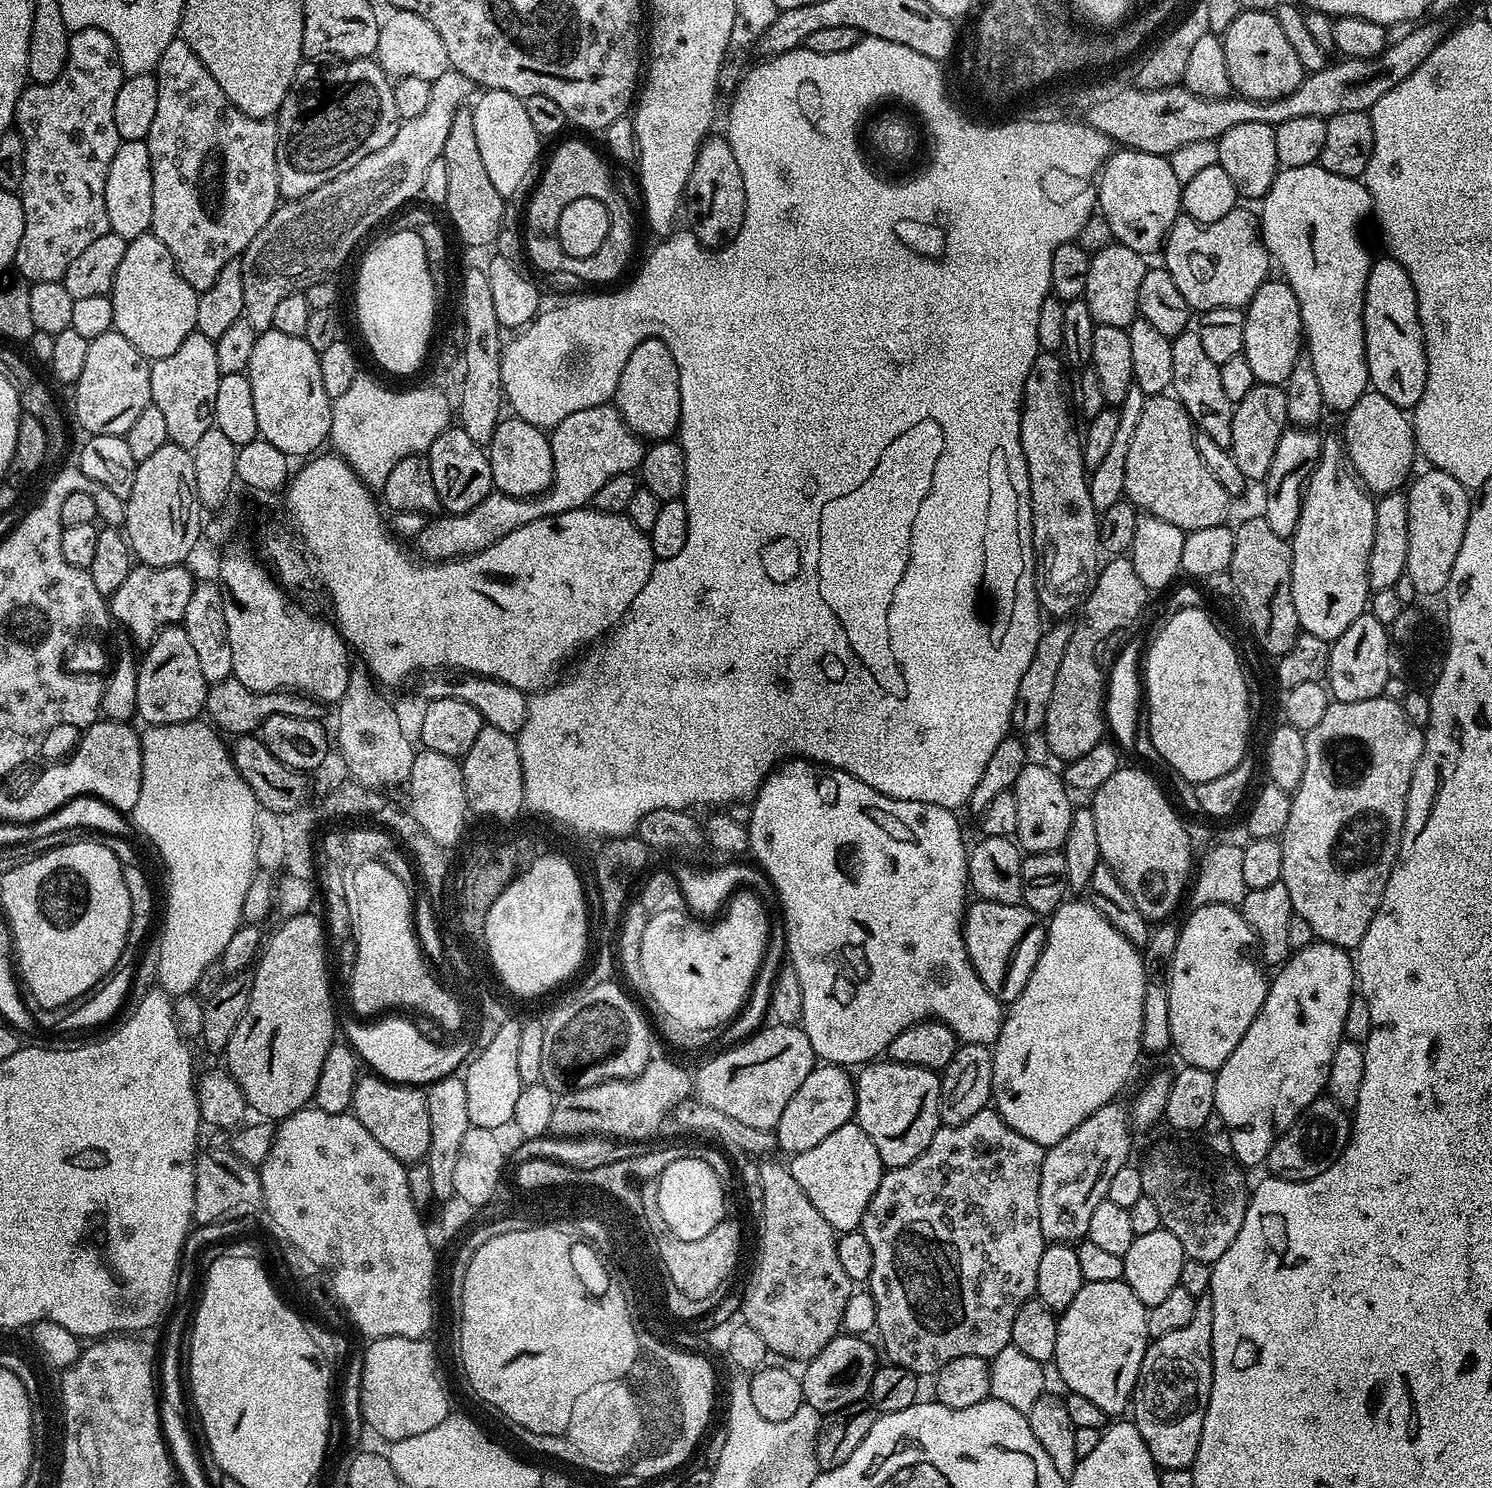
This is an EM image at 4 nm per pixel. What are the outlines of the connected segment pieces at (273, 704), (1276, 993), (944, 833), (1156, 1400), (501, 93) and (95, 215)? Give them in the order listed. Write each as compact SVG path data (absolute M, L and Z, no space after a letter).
M234 678L211 685L204 707L207 719L224 734L227 732L232 732L231 734L255 733L264 720L271 716L293 716L303 720L320 720L323 712L326 712L325 705L313 700L310 696L298 692L246 690L246 686L242 686L242 682L238 682Z
M1313 942L1313 944L1305 948L1295 949L1288 959L1279 965L1277 972L1280 973L1276 977L1274 975L1271 977L1268 993L1262 1002L1262 1010L1258 1010L1254 1022L1250 1022L1250 1030L1246 1030L1246 1034L1242 1034L1242 1042L1238 1042L1238 1046L1234 1046L1234 1054L1230 1054L1230 1058L1226 1058L1226 1062L1216 1072L1215 1115L1225 1120L1226 1139L1228 1138L1229 1142L1232 1143L1233 1154L1231 1153L1231 1155L1234 1157L1235 1163L1241 1166L1249 1166L1248 1164L1263 1165L1270 1154L1270 1146L1274 1146L1276 1139L1296 1121L1296 1117L1306 1110L1306 1106L1310 1106L1310 1102L1317 1100L1327 1089L1328 1067L1334 1058L1334 1050L1338 1050L1341 1040L1345 1039L1346 1009L1350 1007L1354 989L1358 984L1353 957L1345 949L1323 942Z
M792 758L792 759L789 759L789 760L788 760L788 761L787 761L787 762L785 762L785 763L783 763L783 764L781 764L781 765L779 765L779 766L777 766L777 767L775 767L775 768L773 768L773 770L772 770L772 772L771 772L771 773L770 773L770 774L769 774L769 776L767 776L767 777L766 777L766 778L765 778L765 780L764 780L764 784L763 784L763 785L762 785L762 787L761 787L761 788L760 788L760 789L758 789L758 791L757 791L757 792L756 792L756 795L755 795L755 797L754 797L754 799L753 799L753 800L752 800L752 801L751 801L751 804L750 804L750 805L751 805L751 810L752 810L752 816L751 816L751 817L750 817L750 818L749 818L749 820L748 820L748 822L747 822L747 825L746 825L746 827L747 827L747 830L748 830L748 846L749 846L749 849L750 849L750 852L751 852L751 855L753 855L753 854L754 854L754 855L756 855L756 860L757 860L757 861L756 861L756 860L755 860L755 863L756 863L756 864L757 864L757 865L759 865L759 867L760 867L760 868L761 868L761 869L762 869L762 871L763 871L763 873L764 873L764 875L765 875L765 876L767 876L767 877L768 877L768 879L769 879L769 880L771 880L771 882L772 882L772 887L773 887L773 889L774 889L774 892L775 892L775 895L776 895L776 896L777 896L777 897L778 897L778 900L779 900L779 896L780 896L780 908L781 908L781 910L782 910L782 911L784 911L784 928L785 928L785 930L786 930L786 931L788 931L788 956L787 956L787 959L788 959L788 960L789 960L789 961L790 961L790 963L791 963L791 964L792 964L792 966L793 966L793 968L794 968L794 971L795 971L795 973L796 973L796 974L798 974L798 983L799 983L799 985L800 985L800 986L801 986L801 988L802 988L802 1014L801 1014L801 1016L800 1016L800 1020L801 1020L801 1021L802 1021L802 1027L803 1027L803 1029L804 1029L804 1033L805 1033L805 1034L806 1034L806 1038L810 1038L810 1046L814 1046L814 1050L815 1050L815 1051L816 1051L816 1054L817 1054L817 1057L819 1057L819 1059L820 1059L820 1060L821 1060L821 1061L824 1061L824 1062L827 1062L827 1063L830 1063L830 1064L835 1064L835 1065L837 1065L837 1066L849 1066L849 1065L848 1065L848 1064L856 1064L856 1065L855 1065L855 1066L863 1066L863 1065L865 1065L865 1064L867 1064L867 1063L869 1063L869 1062L872 1062L872 1061L875 1061L875 1060L876 1060L876 1059L877 1059L877 1057L879 1057L879 1056L880 1056L880 1055L881 1055L881 1054L884 1054L884 1053L887 1053L887 1050L888 1050L888 1047L889 1047L889 1046L890 1046L890 1042L894 1042L894 1038L898 1038L898 1034L902 1034L902 1030L906 1030L906 1029L907 1029L907 1028L909 1028L909 1027L910 1027L910 1026L914 1026L914 1025L915 1025L915 1024L921 1024L921 1022L923 1022L923 1020L935 1020L935 1021L937 1021L937 1022L939 1022L939 1023L942 1023L942 1024L945 1024L945 1025L946 1025L946 1026L947 1026L947 1027L948 1027L948 1029L949 1029L949 1030L951 1030L951 1031L952 1031L952 1033L954 1033L954 1034L955 1034L955 1035L956 1035L956 1039L957 1039L957 1041L960 1041L960 1042L963 1042L963 1043L966 1043L966 1044L987 1044L987 1045L989 1045L989 1046L992 1046L992 1045L995 1045L995 1043L996 1043L996 1033L997 1033L997 1031L998 1031L998 1029L999 1029L999 1028L1000 1028L1000 1027L1001 1027L1001 1026L1002 1026L1002 1022L1003 1022L1003 1021L1004 1021L1004 1013L1005 1013L1005 1009L1004 1009L1004 1008L1003 1008L1003 1007L1001 1007L1001 1005L1000 1005L1000 1004L999 1004L999 1003L998 1003L998 1001L997 1001L997 1000L996 1000L996 999L995 999L995 998L994 998L994 994L990 994L990 990L986 990L986 986L985 986L985 985L984 985L984 983L983 983L983 982L982 982L982 978L978 978L978 974L977 974L977 973L976 973L976 971L975 971L975 970L974 970L974 966L973 966L973 965L972 965L972 963L971 963L971 962L970 962L970 954L969 954L969 953L968 953L968 951L967 951L967 950L966 950L966 942L965 942L965 941L964 941L964 914L965 914L965 911L966 911L966 899L965 899L965 900L964 900L964 888L965 888L965 892L966 892L966 885L967 885L967 884L968 884L968 853L969 853L969 849L968 849L968 848L967 848L967 847L966 847L966 844L965 844L965 848L964 848L964 832L963 832L963 830L962 830L962 829L960 829L960 820L959 820L959 818L958 818L958 817L956 817L956 816L959 816L959 815L957 815L957 813L956 813L956 812L955 812L955 811L953 811L953 809L951 809L951 808L943 808L943 807L942 807L942 806L934 806L934 805L933 805L933 804L931 804L931 803L930 803L930 802L910 802L910 801L909 801L909 800L895 800L895 799L894 799L894 798L890 798L890 797L889 797L889 796L883 796L883 795L882 795L882 793L880 793L880 792L879 792L879 791L878 791L878 790L874 790L874 789L873 789L873 788L871 788L871 787L870 787L870 786L866 786L866 782L858 782L858 778L854 778L854 774L846 774L846 773L845 773L845 772L843 772L843 770L841 770L841 768L829 768L829 767L827 767L827 766L825 766L825 765L823 765L823 764L818 764L818 763L815 763L815 762L813 762L813 761L811 761L811 760L806 760L806 759L803 759L803 758Z
M1211 1295L1198 1296L1190 1322L1186 1322L1186 1326L1180 1327L1179 1330L1173 1330L1171 1334L1155 1337L1149 1343L1146 1354L1142 1358L1142 1366L1136 1379L1136 1389L1132 1392L1130 1420L1136 1425L1138 1434L1142 1434L1142 1442L1146 1442L1157 1469L1191 1468L1192 1463L1196 1461L1212 1389L1213 1326Z
M493 88L481 91L479 94L480 97L479 95L475 97L476 104L471 105L478 151L494 190L498 190L498 194L506 198L512 198L512 195L523 186L524 179L531 174L532 167L540 156L542 137L538 134L538 130L534 130L521 97L506 90Z
M87 28L69 35L68 57L62 74L58 74L58 78L54 78L54 82L49 84L32 84L25 87L24 93L20 95L20 101L16 107L14 128L15 131L22 134L22 142L26 146L26 174L22 174L22 186L18 193L24 211L24 229L22 230L22 242L18 242L14 268L15 271L18 270L25 276L21 276L25 281L32 284L54 282L55 280L63 281L66 270L70 270L70 262L74 262L74 258L78 258L78 254L82 254L82 250L86 250L86 246L91 246L96 239L102 238L102 234L106 234L110 230L106 218L106 174L110 174L110 162L121 141L118 126L114 126L114 98L118 98L118 90L125 79L124 71L120 68L118 50L114 46L110 34L97 28Z

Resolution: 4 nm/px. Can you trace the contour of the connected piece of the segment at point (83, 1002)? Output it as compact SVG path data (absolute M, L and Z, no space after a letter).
M139 863L124 865L124 877L126 878L126 890L130 890L130 906L132 907L132 921L130 922L130 930L128 931L128 947L122 950L120 961L116 967L112 969L106 982L99 985L98 991L95 994L89 995L87 998L81 999L79 1002L73 1002L67 1007L62 1008L40 1008L35 1013L35 1020L37 1025L48 1028L61 1028L64 1032L80 1032L83 1028L96 1028L99 1024L104 1024L116 1011L120 1008L120 1003L124 1000L124 995L128 992L128 987L132 984L132 975L136 972L136 952L134 948L138 947L144 940L144 935L148 932L148 923L152 920L152 884L148 881L146 873L140 869Z

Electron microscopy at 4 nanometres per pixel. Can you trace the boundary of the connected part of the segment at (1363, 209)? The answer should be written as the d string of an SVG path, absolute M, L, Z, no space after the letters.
M1318 162L1310 166L1280 168L1258 208L1260 235L1264 237L1268 255L1275 263L1276 260L1280 263L1283 279L1294 290L1294 298L1298 298L1304 327L1302 340L1314 364L1322 398L1329 409L1332 407L1339 414L1347 414L1354 402L1370 388L1364 349L1364 295L1374 256L1368 253L1360 237L1360 227L1364 219L1372 215L1372 199L1363 182L1342 174L1330 174L1330 170Z

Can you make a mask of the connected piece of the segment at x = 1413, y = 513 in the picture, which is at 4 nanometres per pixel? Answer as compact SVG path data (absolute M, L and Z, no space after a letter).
M1429 467L1427 471L1420 477L1417 475L1406 488L1410 514L1410 550L1406 554L1406 574L1421 597L1436 596L1439 592L1441 595L1447 589L1450 570L1454 570L1454 558L1458 558L1458 550L1462 550L1466 522L1473 506L1469 489L1462 487L1458 478L1450 478L1450 474L1434 467Z

